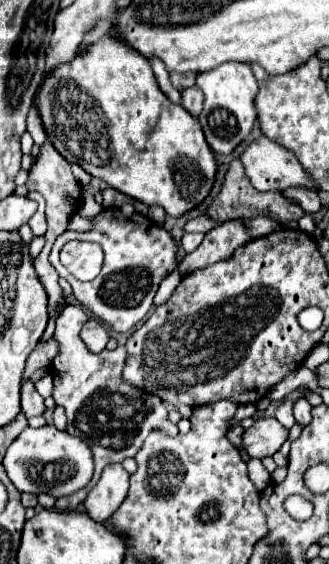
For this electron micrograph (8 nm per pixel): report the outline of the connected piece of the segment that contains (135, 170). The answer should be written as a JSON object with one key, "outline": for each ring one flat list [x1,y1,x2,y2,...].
{"outline":[[113,34,103,36,85,54,55,68,45,78,35,106,43,118,49,142,63,158,145,206,161,206,169,216,181,218,185,212,197,208,215,184,215,154,203,136,199,120,159,90,147,58,127,48]]}

